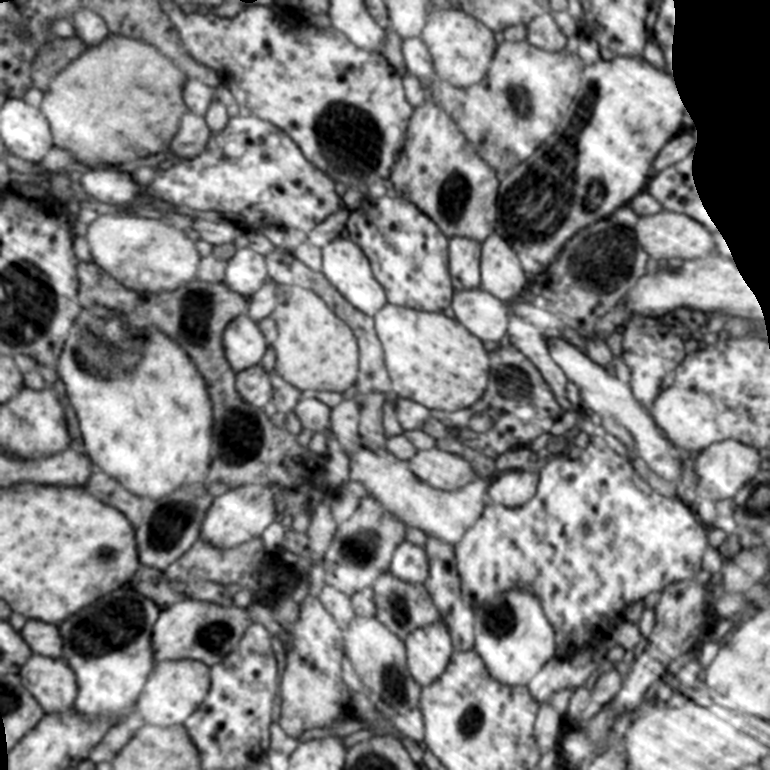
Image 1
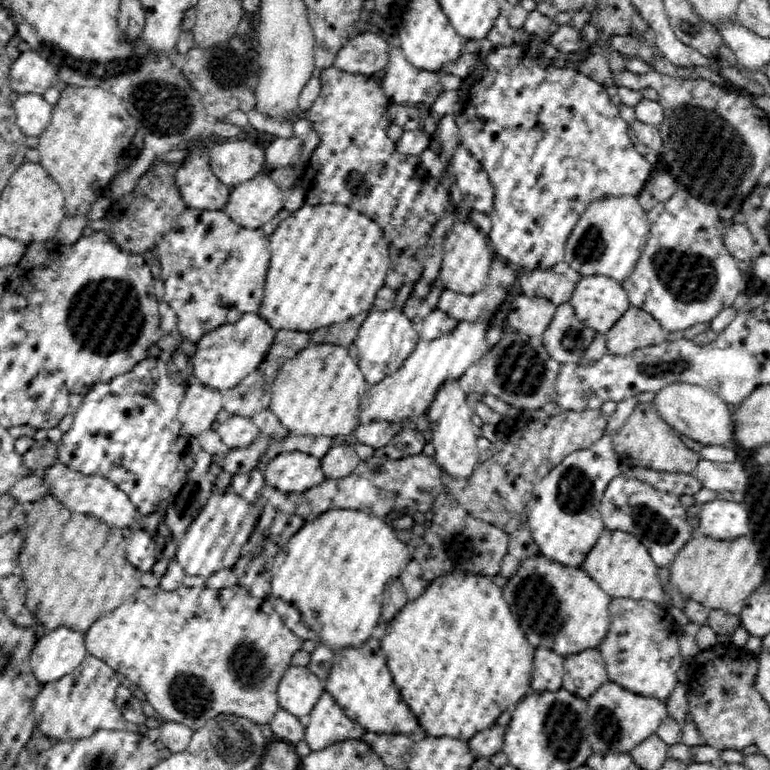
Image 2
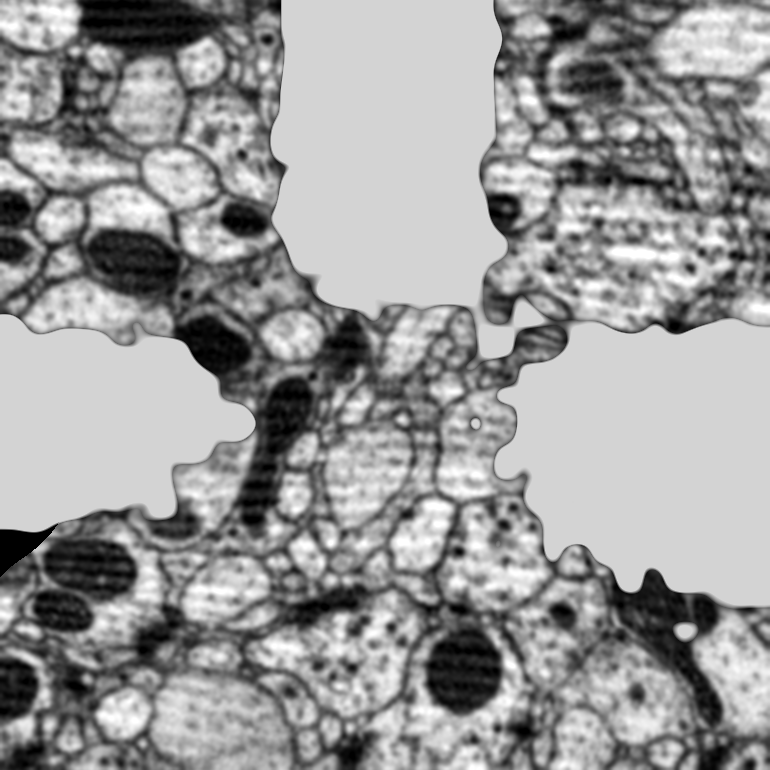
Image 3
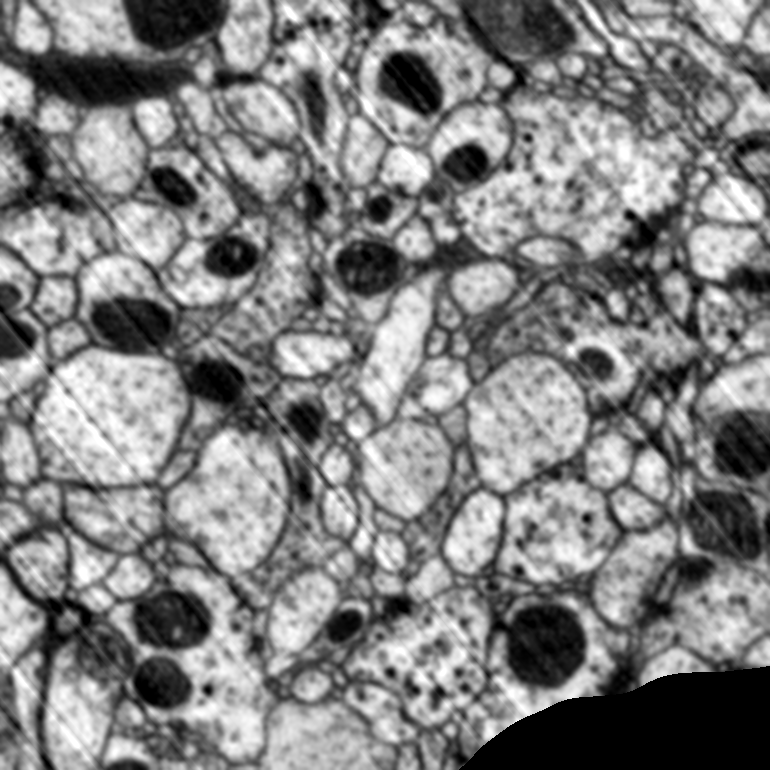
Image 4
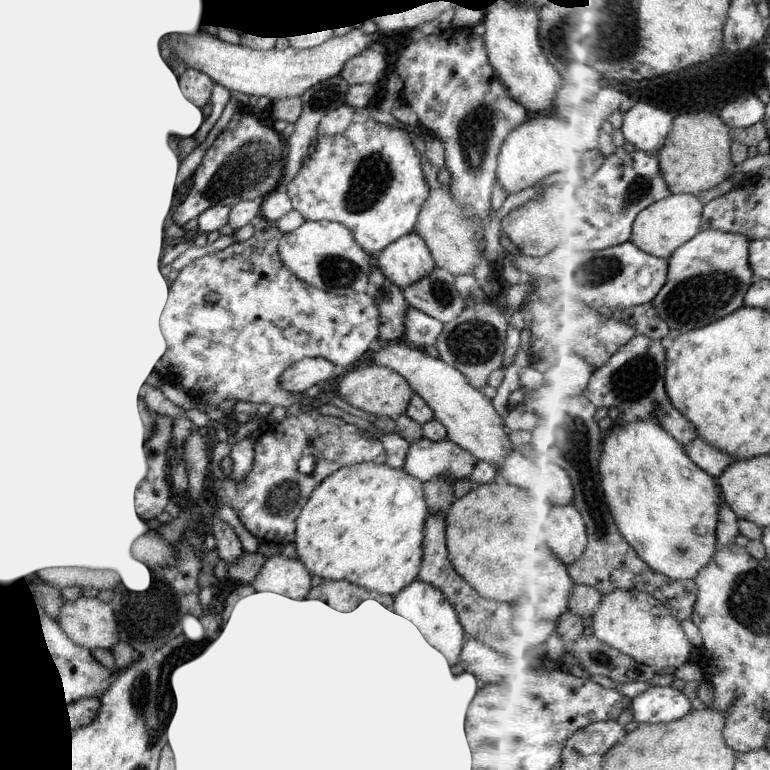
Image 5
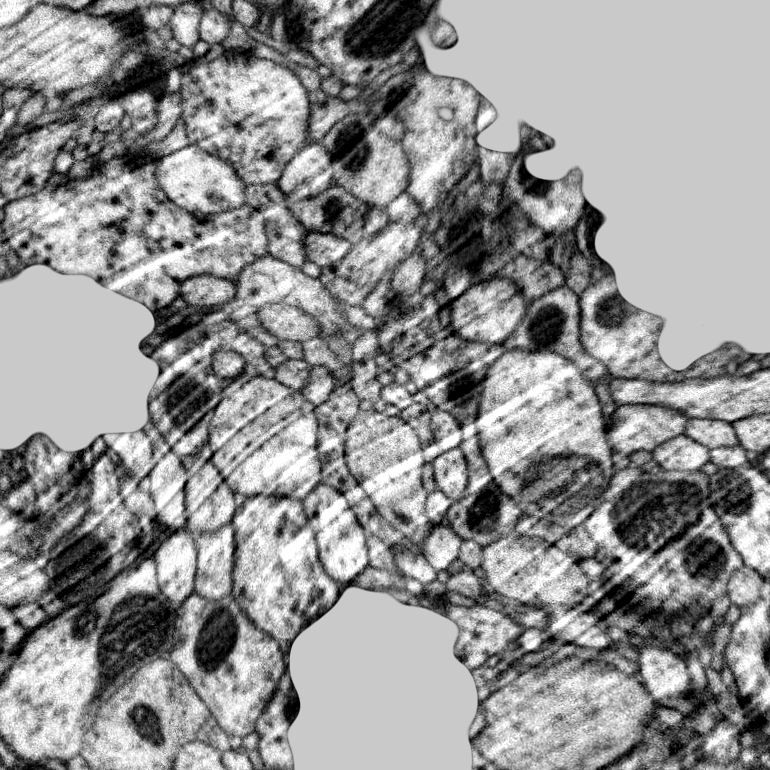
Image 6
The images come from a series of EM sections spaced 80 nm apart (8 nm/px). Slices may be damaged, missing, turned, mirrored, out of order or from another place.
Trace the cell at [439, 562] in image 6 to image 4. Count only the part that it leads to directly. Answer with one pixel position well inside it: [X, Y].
[360, 543]

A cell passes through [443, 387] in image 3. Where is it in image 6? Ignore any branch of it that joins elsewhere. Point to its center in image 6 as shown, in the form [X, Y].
[293, 374]

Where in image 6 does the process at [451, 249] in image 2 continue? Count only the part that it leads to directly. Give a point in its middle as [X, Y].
[291, 324]

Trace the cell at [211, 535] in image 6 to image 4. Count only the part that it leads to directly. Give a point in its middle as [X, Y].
[631, 511]

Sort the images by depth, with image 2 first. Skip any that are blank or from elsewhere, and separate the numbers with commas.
2, 4, 5, 3, 1, 6

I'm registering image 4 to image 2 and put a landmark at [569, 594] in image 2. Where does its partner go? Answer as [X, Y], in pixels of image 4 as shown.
[137, 292]

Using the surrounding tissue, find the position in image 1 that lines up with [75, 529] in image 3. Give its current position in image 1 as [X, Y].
[9, 363]

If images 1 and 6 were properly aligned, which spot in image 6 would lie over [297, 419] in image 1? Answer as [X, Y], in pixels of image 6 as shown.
[411, 392]

